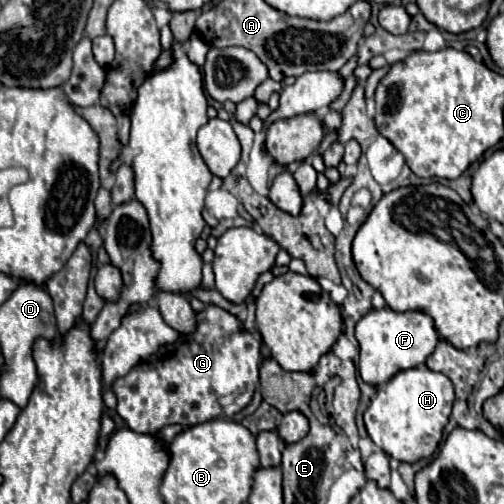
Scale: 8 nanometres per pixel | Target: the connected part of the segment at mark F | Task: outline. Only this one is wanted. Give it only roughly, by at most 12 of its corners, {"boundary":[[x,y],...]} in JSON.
{"boundary":[[371,309],[355,327],[371,385],[425,363],[439,335],[423,311]]}

